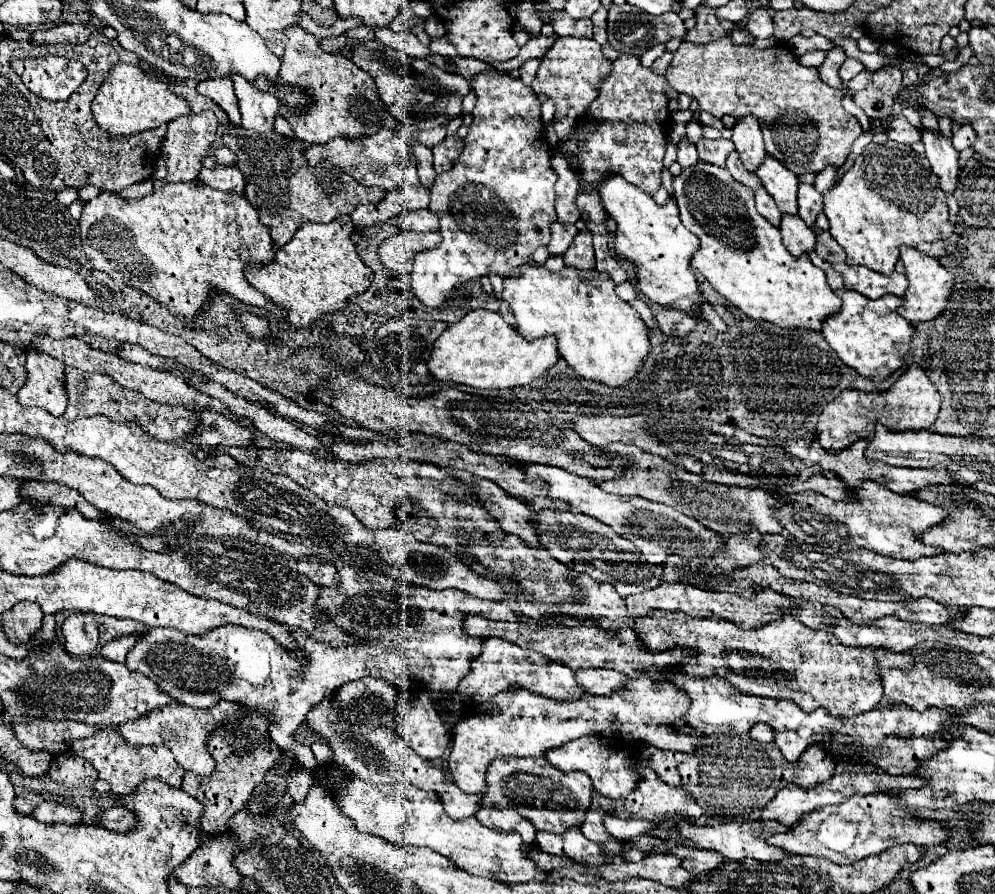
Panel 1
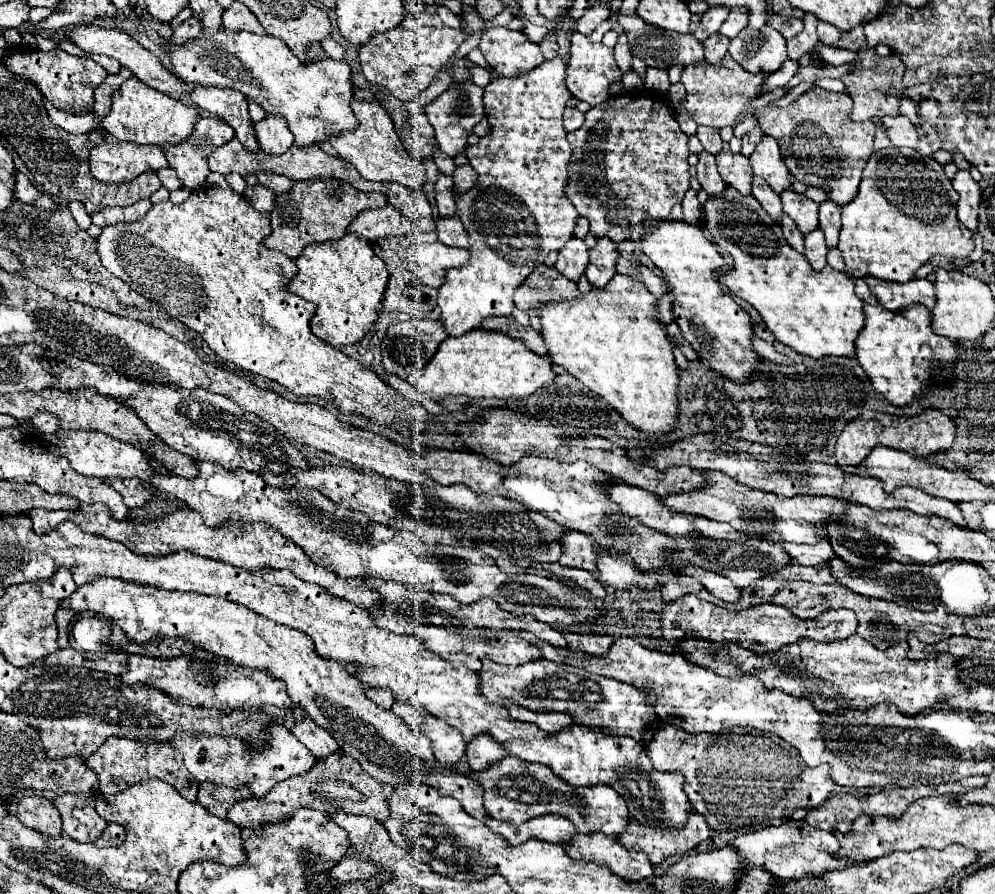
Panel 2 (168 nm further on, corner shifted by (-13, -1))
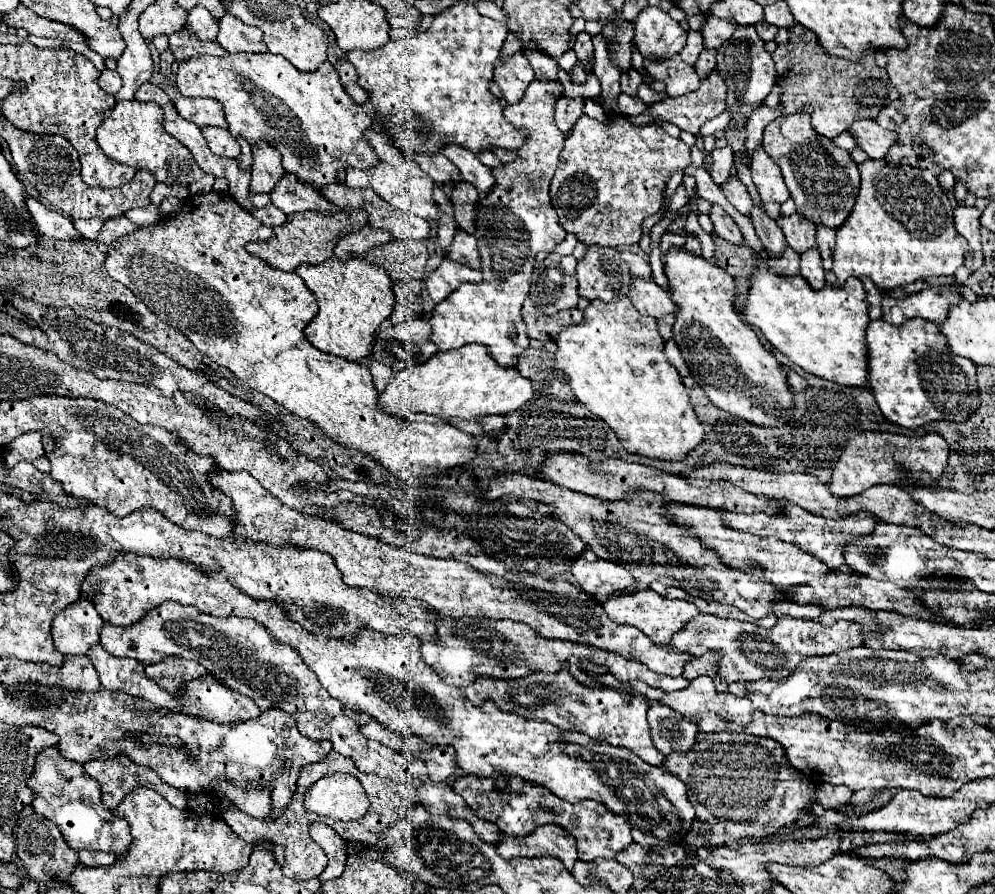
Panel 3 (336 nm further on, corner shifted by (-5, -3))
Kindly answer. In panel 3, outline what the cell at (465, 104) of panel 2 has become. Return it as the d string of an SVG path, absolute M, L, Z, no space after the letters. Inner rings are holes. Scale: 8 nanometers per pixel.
M451 144L443 150L443 154L459 168L465 182L477 188L477 192L489 192L489 188L493 188L493 170L481 164L481 160L473 152Z

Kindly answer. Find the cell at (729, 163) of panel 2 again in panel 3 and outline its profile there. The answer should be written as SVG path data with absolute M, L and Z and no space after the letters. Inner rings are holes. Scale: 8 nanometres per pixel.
M729 176L729 182L721 186L721 190L725 192L727 200L745 216L751 214L751 208L753 208L753 202L747 194L747 188L741 184L741 180L737 176Z

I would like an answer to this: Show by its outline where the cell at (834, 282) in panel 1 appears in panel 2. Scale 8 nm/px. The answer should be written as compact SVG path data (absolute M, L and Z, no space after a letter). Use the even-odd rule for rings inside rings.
M855 278L855 294L857 294L863 302L877 304L877 298L871 294L871 290L867 288L867 284L865 284L865 280L863 280L863 278Z

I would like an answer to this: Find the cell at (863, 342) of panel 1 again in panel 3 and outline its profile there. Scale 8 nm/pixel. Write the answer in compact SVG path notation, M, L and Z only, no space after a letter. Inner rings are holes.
M873 320L867 328L869 388L885 414L897 426L917 430L933 420L967 422L979 408L977 368L971 360L955 356L945 344L939 326L927 320L907 320L901 326Z

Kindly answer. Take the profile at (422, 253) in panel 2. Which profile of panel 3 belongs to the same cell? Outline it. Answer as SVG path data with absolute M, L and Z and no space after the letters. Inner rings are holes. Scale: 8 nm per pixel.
M445 258L441 266L435 272L431 272L431 276L425 280L425 286L431 300L437 304L445 300L451 292L455 292L463 282L481 282L481 272L475 272L463 264Z

